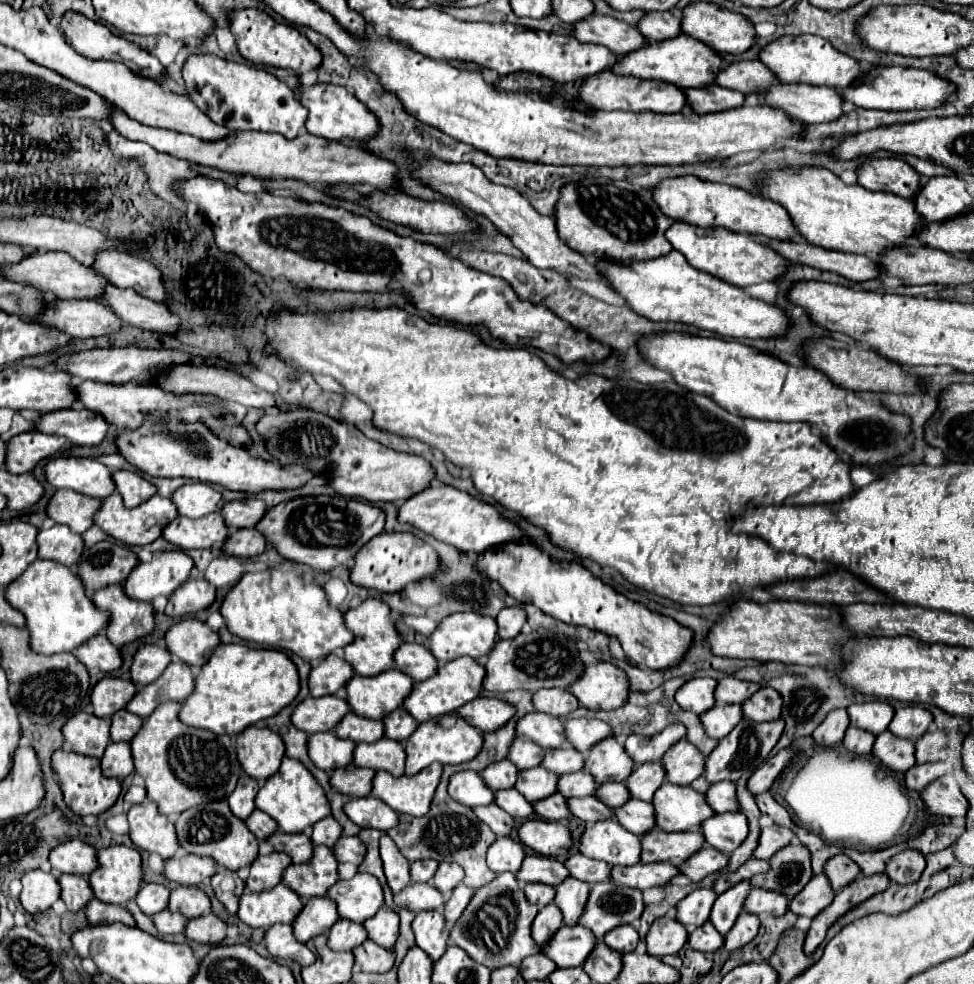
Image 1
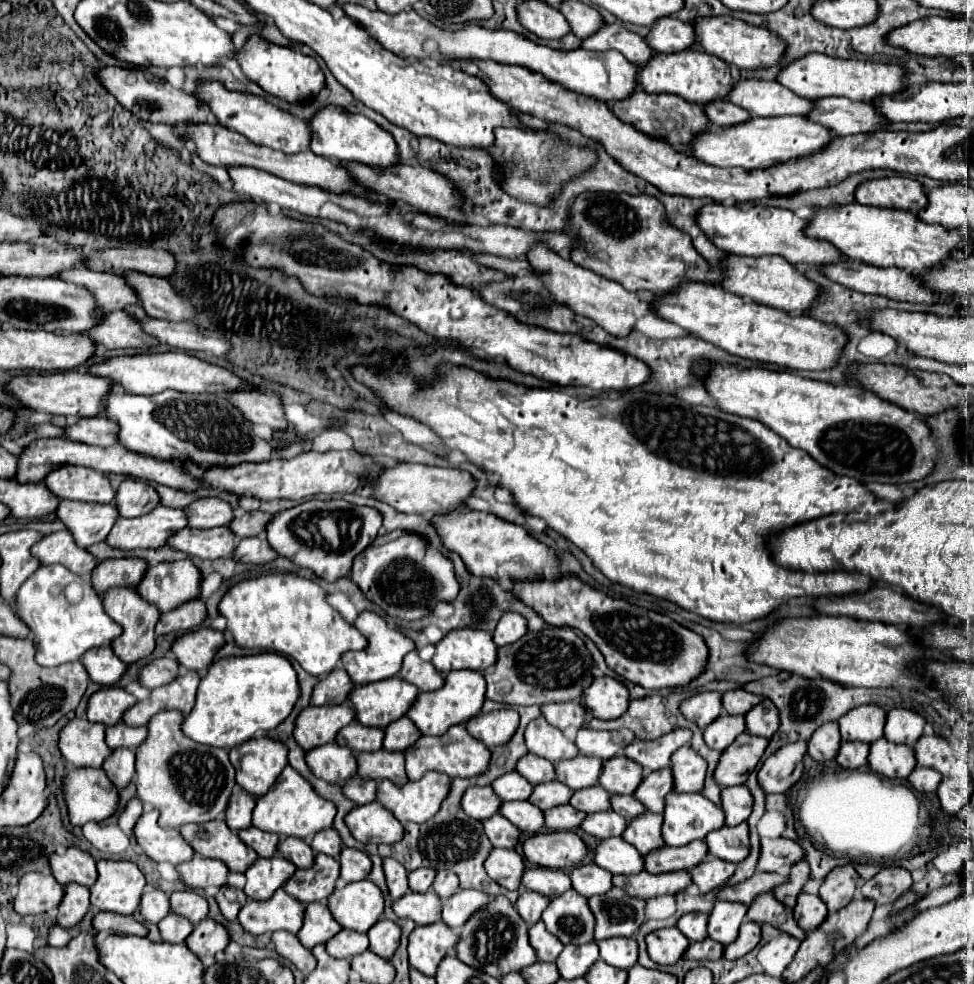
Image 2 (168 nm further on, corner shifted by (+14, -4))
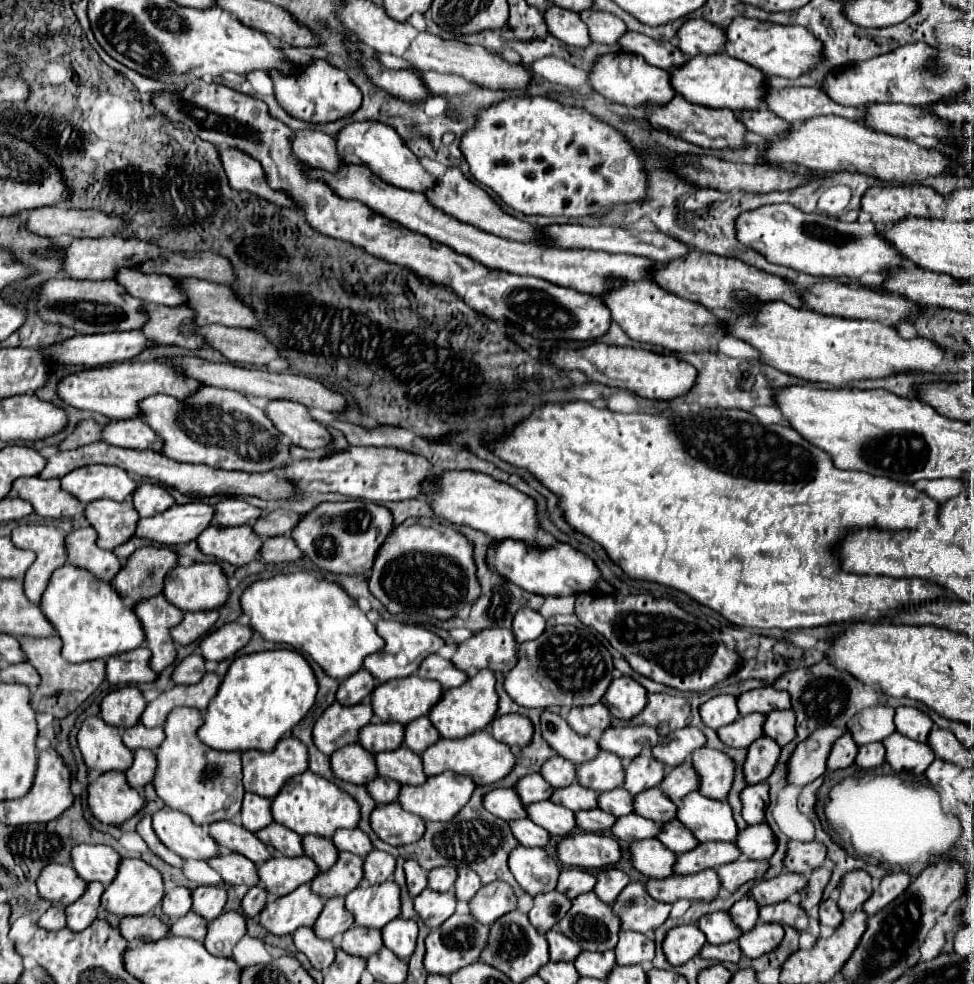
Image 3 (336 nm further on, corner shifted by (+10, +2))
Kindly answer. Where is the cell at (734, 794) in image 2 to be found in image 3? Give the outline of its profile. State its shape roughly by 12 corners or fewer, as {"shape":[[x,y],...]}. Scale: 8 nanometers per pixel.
{"shape":[[746,785],[740,793],[742,817],[762,823],[770,805],[768,785]]}

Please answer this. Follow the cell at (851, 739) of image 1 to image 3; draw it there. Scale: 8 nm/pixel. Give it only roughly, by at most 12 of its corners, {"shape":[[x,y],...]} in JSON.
{"shape":[[882,743],[862,745],[856,765],[872,769],[884,763]]}

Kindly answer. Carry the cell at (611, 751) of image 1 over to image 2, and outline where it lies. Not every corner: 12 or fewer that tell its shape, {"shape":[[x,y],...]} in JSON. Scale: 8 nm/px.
{"shape":[[616,755],[604,761],[600,785],[612,795],[632,795],[644,769]]}

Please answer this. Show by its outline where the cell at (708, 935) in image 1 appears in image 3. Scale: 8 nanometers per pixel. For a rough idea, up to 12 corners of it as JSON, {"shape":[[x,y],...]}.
{"shape":[[736,941],[706,943],[700,957],[736,963],[742,957]]}

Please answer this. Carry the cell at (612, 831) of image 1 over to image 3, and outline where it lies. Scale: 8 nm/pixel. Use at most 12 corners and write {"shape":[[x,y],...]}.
{"shape":[[656,839],[632,841],[632,867],[646,877],[668,877],[674,853]]}

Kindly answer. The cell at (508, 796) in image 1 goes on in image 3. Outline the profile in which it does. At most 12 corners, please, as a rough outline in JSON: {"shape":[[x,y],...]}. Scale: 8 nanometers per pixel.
{"shape":[[552,801],[524,805],[528,819],[550,835],[576,829],[574,813]]}

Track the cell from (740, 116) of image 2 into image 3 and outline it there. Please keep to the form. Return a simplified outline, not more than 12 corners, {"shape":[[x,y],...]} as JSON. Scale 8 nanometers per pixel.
{"shape":[[766,107],[740,111],[746,129],[766,139],[790,129],[790,123]]}

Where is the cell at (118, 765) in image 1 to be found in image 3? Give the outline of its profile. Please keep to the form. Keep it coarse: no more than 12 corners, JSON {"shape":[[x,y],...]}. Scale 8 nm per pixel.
{"shape":[[136,749],[124,771],[128,783],[142,791],[154,777],[154,751]]}

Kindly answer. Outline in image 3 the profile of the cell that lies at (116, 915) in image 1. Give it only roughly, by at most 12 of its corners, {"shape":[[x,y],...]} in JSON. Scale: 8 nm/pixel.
{"shape":[[154,915],[122,917],[120,935],[128,941],[156,941],[168,927]]}

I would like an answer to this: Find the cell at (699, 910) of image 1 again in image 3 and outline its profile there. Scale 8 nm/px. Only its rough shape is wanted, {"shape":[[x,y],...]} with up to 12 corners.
{"shape":[[726,911],[700,917],[698,927],[708,943],[738,939]]}

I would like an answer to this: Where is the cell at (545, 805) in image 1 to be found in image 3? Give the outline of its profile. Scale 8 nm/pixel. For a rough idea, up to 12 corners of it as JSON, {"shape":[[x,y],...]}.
{"shape":[[602,809],[576,811],[582,831],[610,831],[614,815]]}

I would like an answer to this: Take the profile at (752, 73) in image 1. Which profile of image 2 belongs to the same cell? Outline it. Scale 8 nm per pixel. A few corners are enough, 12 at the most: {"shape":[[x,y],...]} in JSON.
{"shape":[[744,79],[728,101],[754,117],[808,115],[810,99],[776,81]]}

